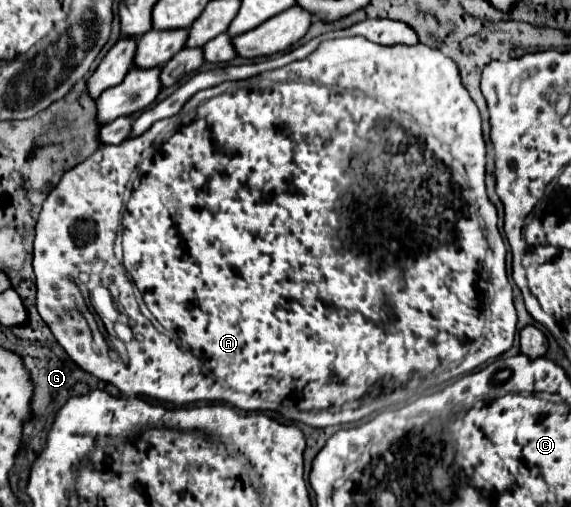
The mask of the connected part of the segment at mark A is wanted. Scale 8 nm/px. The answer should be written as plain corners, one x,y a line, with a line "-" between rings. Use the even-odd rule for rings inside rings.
347,37
347,39
333,39
333,41
323,41
323,43
321,43
321,45
319,45
319,49
317,49
317,51
313,51
313,53
311,53
311,55
309,55
309,57
305,57
305,59
301,59
301,61
295,61
295,63
289,63
289,65
287,65
287,67
281,67
281,69
275,69
275,71
267,71
267,73
261,73
261,75
259,75
259,77
253,77
253,79
247,79
247,81
227,81
227,83
221,83
221,85
217,85
217,87
211,87
211,89
203,89
203,91
199,91
199,93
195,93
195,95
193,95
193,97
191,97
191,99
189,99
189,101
187,101
187,103
185,103
185,105
183,105
183,109
181,109
181,111
179,111
179,113
177,113
177,115
173,115
173,117
169,117
169,119
161,119
161,121
157,121
157,123
155,123
155,125
153,125
153,127
151,127
151,129
149,129
149,131
145,131
145,133
143,133
143,135
141,135
141,137
137,137
137,139
127,139
127,141
123,141
123,143
119,143
119,145
101,145
101,147
99,147
99,151
95,151
95,153
93,153
93,155
91,155
91,157
87,157
87,161
83,161
83,163
79,163
79,165
77,165
77,167
73,167
73,169
71,169
71,171
67,171
67,173
65,173
65,175
63,175
63,179
61,179
61,181
59,181
59,183
57,183
57,187
55,187
55,189
53,189
53,191
51,191
51,193
49,193
49,197
47,197
47,199
45,199
45,203
43,203
43,209
41,209
41,213
39,213
39,229
37,229
37,237
35,237
35,251
33,251
33,269
35,269
35,277
37,277
37,311
39,311
39,315
41,315
41,319
43,319
43,321
45,321
45,323
47,323
47,327
49,327
49,329
51,329
51,333
53,333
53,335
55,335
55,339
57,339
57,341
59,341
59,345
61,345
61,347
63,347
63,349
65,349
65,351
67,351
67,355
69,355
69,357
71,357
71,361
75,361
75,363
77,363
77,365
79,365
79,367
81,367
81,369
85,369
85,371
89,371
89,373
93,373
93,375
95,375
95,377
99,377
99,379
103,379
103,381
107,381
107,383
111,383
111,385
115,385
115,387
117,387
117,389
119,389
119,391
121,391
121,393
123,393
123,395
145,395
145,397
151,397
151,399
157,399
157,401
171,401
171,403
175,403
175,405
189,405
189,403
195,403
195,401
223,401
223,403
231,403
231,405
235,405
235,407
239,407
239,409
245,409
245,411
267,411
267,409
269,409
269,411
279,411
279,413
281,413
281,415
285,415
285,417
287,417
287,419
291,419
291,421
301,421
301,423
305,423
305,425
311,425
311,427
329,427
329,425
341,425
341,423
355,423
355,421
359,421
359,419
363,419
363,417
365,417
365,415
369,415
369,413
371,413
371,411
361,411
361,409
363,409
363,405
361,405
361,407
359,407
359,409
353,409
353,411
329,411
329,409
339,409
339,407
341,407
341,405
345,405
345,403
365,403
365,405
367,405
367,403
371,403
371,399
377,399
377,397
383,397
383,395
387,395
387,391
393,391
393,387
399,387
399,385
407,385
407,383
409,383
409,381
413,381
413,379
425,379
425,377
435,377
435,375
437,375
437,377
439,377
439,375
441,375
441,373
443,373
443,381
445,381
445,379
451,379
451,377
461,377
461,375
465,375
465,373
471,373
471,371
473,371
473,369
475,369
475,367
479,367
479,365
483,365
483,363
485,363
485,361
489,361
489,359
495,359
495,357
499,357
499,355
501,355
501,353
505,353
505,351
507,351
507,349
509,349
509,347
511,347
511,345
513,345
513,335
515,335
515,323
517,323
517,313
515,313
515,307
513,307
513,295
511,295
511,282
510,282
510,280
509,280
509,278
508,278
508,274
507,274
507,271
505,271
505,255
507,255
507,249
505,249
505,243
503,243
503,237
501,237
501,233
499,233
499,229
497,229
497,209
495,209
495,205
493,205
493,203
491,203
491,201
489,201
489,197
487,197
487,193
485,193
485,143
483,143
483,135
481,135
481,115
479,115
479,109
477,109
477,105
475,105
475,103
473,103
473,99
471,99
471,97
469,97
469,93
467,93
467,91
465,91
465,87
463,87
463,83
461,83
461,77
459,77
459,69
457,69
457,65
455,65
455,63
453,63
453,61
451,61
451,59
449,59
449,57
445,57
445,55
443,55
443,53
441,53
441,51
439,51
439,49
431,49
431,47
427,47
427,45
421,45
421,43
417,43
417,45
413,45
413,47
405,47
405,45
395,45
395,47
381,47
381,45
377,45
377,43
371,43
371,41
367,41
367,39
365,39
365,37
-
381,101
387,101
387,103
391,103
391,105
395,105
395,107
397,107
397,109
399,109
399,111
403,111
403,113
407,113
407,115
411,115
411,117
413,117
413,119
415,119
415,121
417,121
417,123
419,123
419,125
422,125
422,130
421,130
421,131
422,131
422,132
424,132
424,133
421,133
421,134
419,134
419,135
421,135
421,136
422,136
422,137
417,137
417,135
413,135
413,133
405,133
405,129
401,129
401,127
403,127
403,125
393,125
393,119
391,119
391,117
387,117
387,107
385,107
385,105
383,105
383,103
381,103
-
439,156
451,156
451,157
452,157
452,161
451,161
451,158
450,158
450,160
446,160
446,163
448,163
448,164
449,164
449,165
445,165
445,163
443,163
443,161
441,161
441,159
439,159
439,158
440,158
440,157
439,157
-
93,261
103,261
103,263
105,263
105,267
107,267
107,268
112,268
112,271
116,271
116,272
117,272
117,273
116,273
116,275
114,275
114,277
113,277
113,278
112,278
112,281
113,281
113,283
114,283
114,284
115,284
115,285
116,285
116,286
118,286
118,288
119,288
119,289
121,289
121,295
119,295
119,297
117,297
117,305
119,305
119,311
121,311
121,313
123,313
123,315
125,315
125,319
127,319
127,323
129,323
129,325
131,325
131,329
133,329
133,335
135,335
135,339
131,339
131,343
127,343
127,347
125,347
125,351
127,351
127,357
121,357
121,355
119,355
119,353
117,353
117,349
113,349
113,347
111,347
111,345
109,345
109,343
105,343
105,339
101,339
101,337
95,337
95,335
97,335
97,331
95,331
95,329
93,329
93,327
89,327
89,323
87,323
87,319
85,319
85,317
83,317
83,311
87,311
87,305
85,305
85,301
83,301
83,295
81,295
81,291
79,291
79,287
77,287
77,285
75,285
75,281
73,281
73,277
77,277
77,275
79,275
79,273
81,273
81,271
85,271
85,269
87,269
87,267
89,267
89,265
93,265

